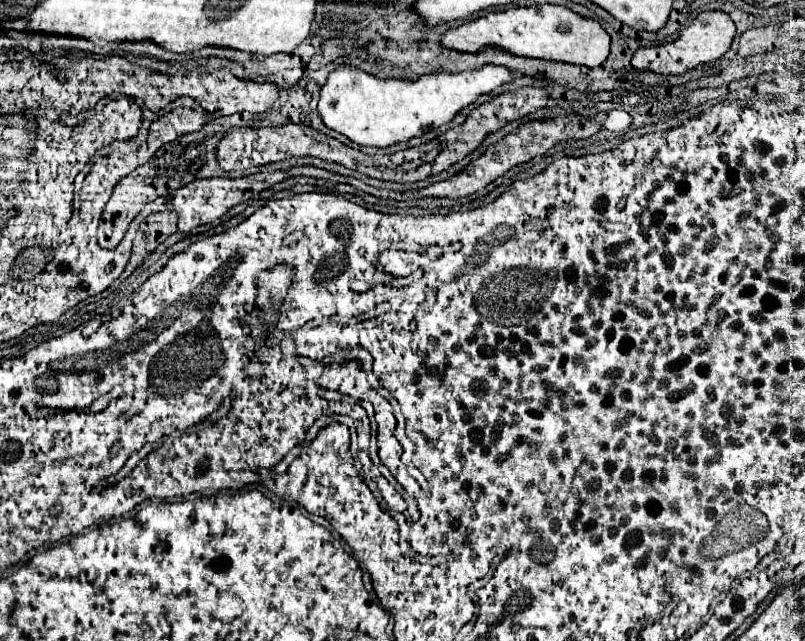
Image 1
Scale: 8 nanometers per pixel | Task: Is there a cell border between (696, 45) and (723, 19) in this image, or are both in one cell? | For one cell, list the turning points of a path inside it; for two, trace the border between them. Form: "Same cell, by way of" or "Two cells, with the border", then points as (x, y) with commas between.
Same cell, by way of (711, 33)

